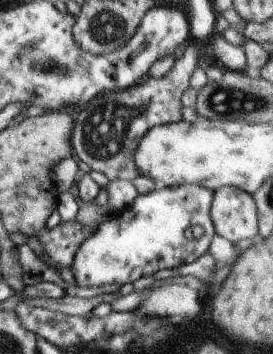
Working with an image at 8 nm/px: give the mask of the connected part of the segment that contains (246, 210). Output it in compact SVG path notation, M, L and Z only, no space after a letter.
M224 186L212 196L215 233L233 245L243 246L257 238L257 209L253 197L236 186Z

